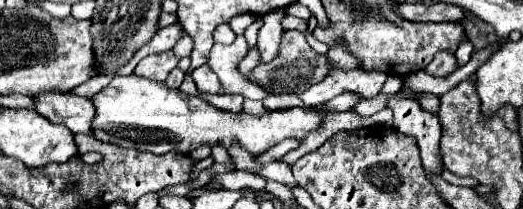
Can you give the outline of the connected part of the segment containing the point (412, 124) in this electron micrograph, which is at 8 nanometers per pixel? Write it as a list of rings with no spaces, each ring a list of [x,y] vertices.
[[[391,96],[387,100],[387,106],[395,114],[395,128],[401,134],[413,136],[417,140],[417,146],[421,150],[421,162],[427,172],[443,172],[443,160],[441,160],[441,124],[435,114],[429,114],[421,110],[417,100]]]

